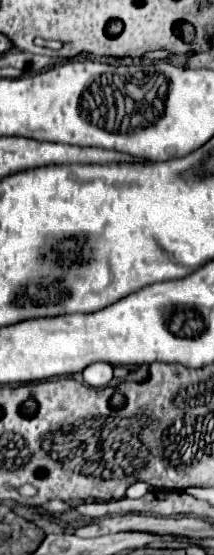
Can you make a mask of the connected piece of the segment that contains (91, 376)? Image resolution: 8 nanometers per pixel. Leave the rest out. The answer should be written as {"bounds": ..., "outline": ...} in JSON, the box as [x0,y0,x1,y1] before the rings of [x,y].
{"bounds":[83,362,113,388],"outline":[[[97,362],[95,366],[87,366],[83,370],[83,380],[85,384],[93,386],[93,388],[103,388],[111,382],[113,378],[113,366],[105,364],[105,362]]]}

